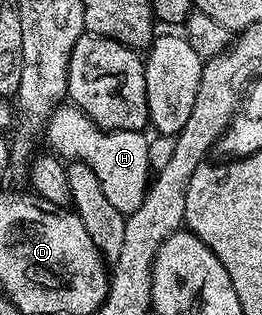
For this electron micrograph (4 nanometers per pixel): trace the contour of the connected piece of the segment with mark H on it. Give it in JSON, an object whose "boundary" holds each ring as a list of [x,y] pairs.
{"boundary":[[[59,104],[50,113],[44,126],[49,149],[63,160],[88,164],[96,172],[104,196],[116,207],[116,212],[131,214],[140,208],[142,198],[152,182],[150,138],[141,130],[101,130],[83,110],[73,104]]]}

